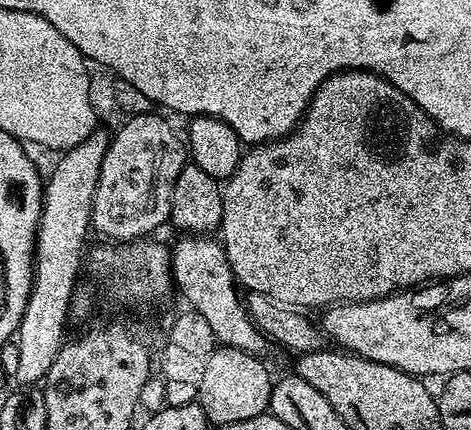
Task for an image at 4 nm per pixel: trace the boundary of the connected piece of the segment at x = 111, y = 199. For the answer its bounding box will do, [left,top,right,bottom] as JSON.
[91,112,188,242]

